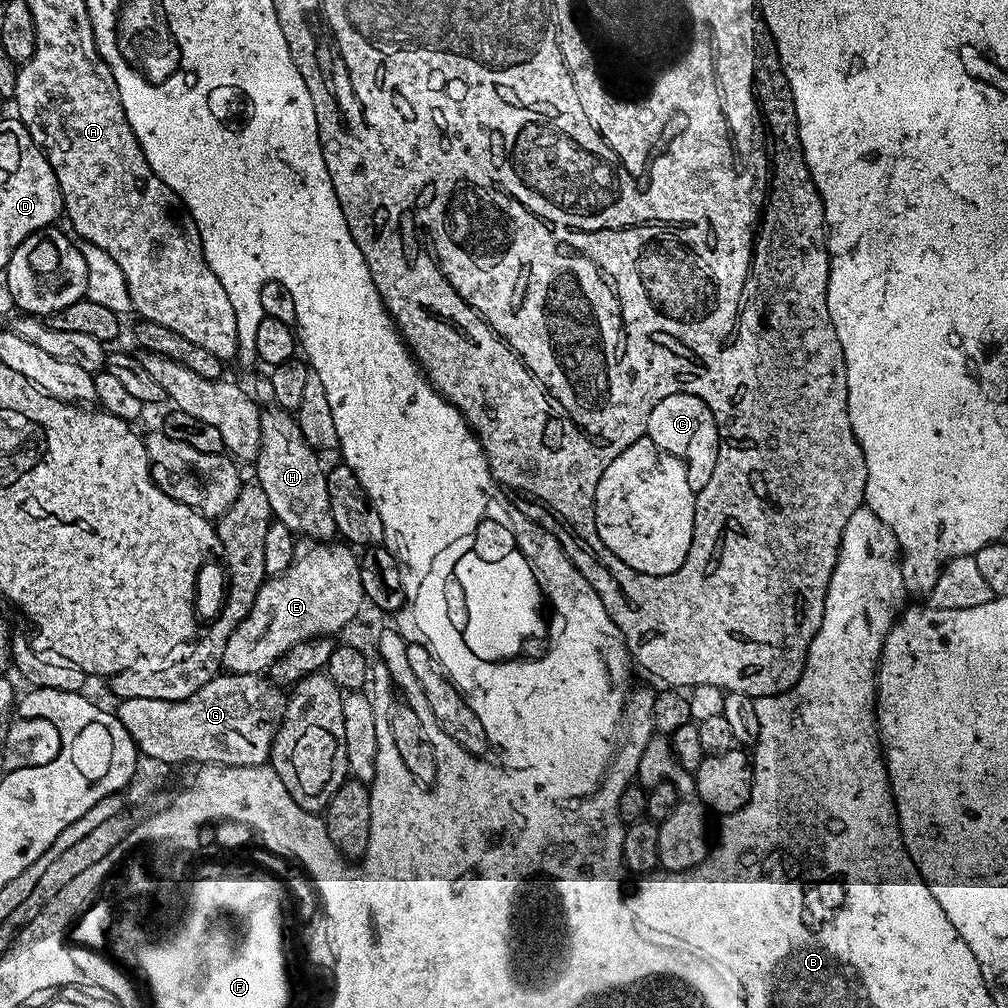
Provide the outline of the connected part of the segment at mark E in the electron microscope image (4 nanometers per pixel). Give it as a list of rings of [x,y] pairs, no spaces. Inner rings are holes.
[[[308,542],[297,551],[296,559],[284,571],[282,576],[265,579],[258,590],[258,598],[254,598],[254,606],[240,625],[230,634],[230,642],[226,646],[224,668],[228,672],[267,673],[267,668],[287,657],[292,649],[309,640],[328,638],[331,632],[340,634],[355,614],[361,603],[365,601],[360,577],[360,561],[357,553],[344,542]]]

